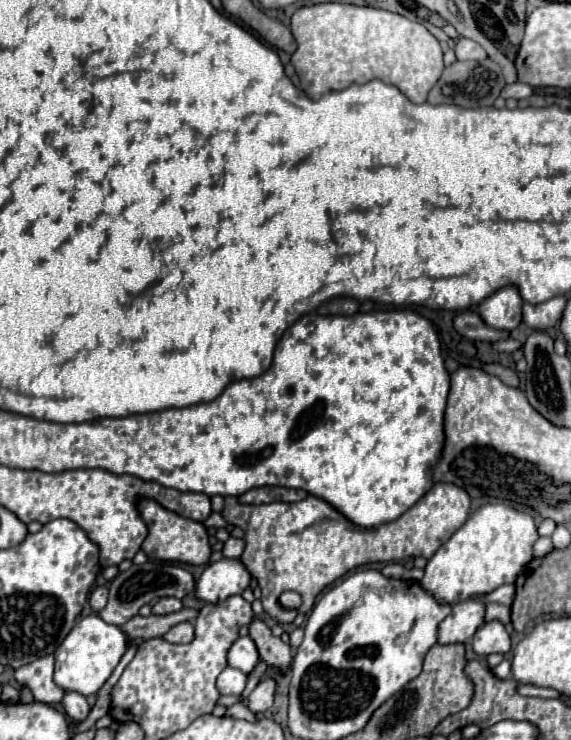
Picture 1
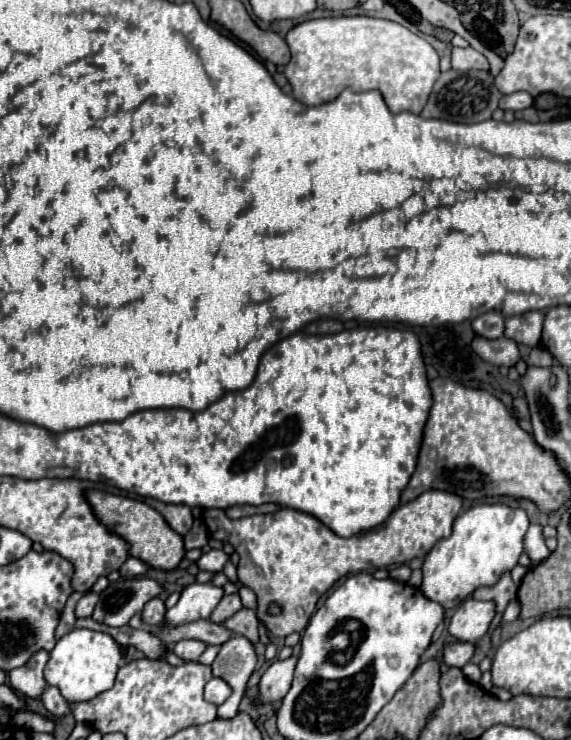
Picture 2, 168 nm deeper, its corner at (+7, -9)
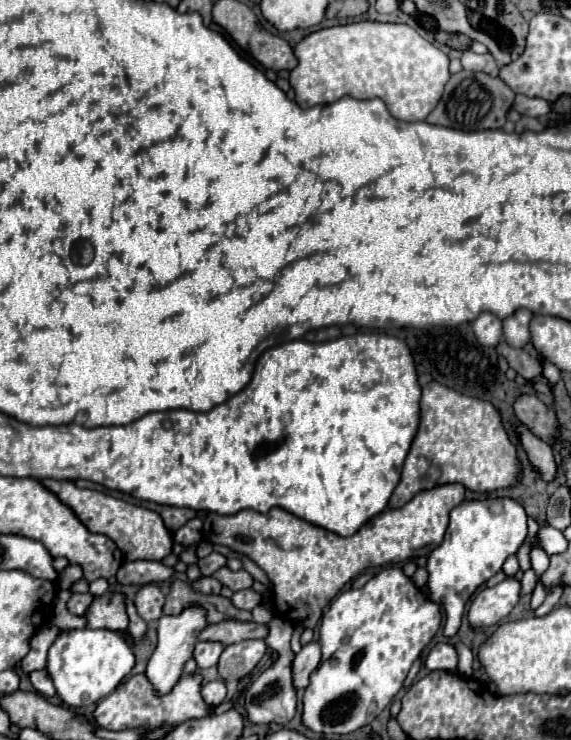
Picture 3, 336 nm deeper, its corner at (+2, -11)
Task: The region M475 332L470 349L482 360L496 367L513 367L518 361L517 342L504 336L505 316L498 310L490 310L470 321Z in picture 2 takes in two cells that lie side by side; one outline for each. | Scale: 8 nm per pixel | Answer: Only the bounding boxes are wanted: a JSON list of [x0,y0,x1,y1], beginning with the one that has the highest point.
[[470,310,505,340],[470,335,520,367]]

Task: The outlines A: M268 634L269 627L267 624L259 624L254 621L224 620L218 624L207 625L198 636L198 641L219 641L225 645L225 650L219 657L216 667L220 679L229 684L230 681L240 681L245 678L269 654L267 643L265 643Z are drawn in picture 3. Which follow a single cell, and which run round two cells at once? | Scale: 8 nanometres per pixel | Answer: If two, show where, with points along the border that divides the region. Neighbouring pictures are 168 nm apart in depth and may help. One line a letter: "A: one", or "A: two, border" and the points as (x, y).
A: two, border (264, 639), (243, 639), (230, 643), (225, 647)

